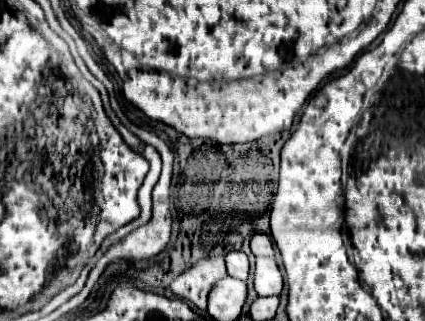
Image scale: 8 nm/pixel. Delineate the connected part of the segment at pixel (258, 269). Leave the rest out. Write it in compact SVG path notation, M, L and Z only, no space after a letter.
M257 257L255 261L255 291L259 297L279 295L283 291L283 277L275 259Z

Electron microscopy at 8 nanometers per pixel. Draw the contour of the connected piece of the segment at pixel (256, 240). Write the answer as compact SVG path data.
M263 233L252 236L251 251L253 255L267 255L267 257L275 255L271 239L267 235L263 235Z

